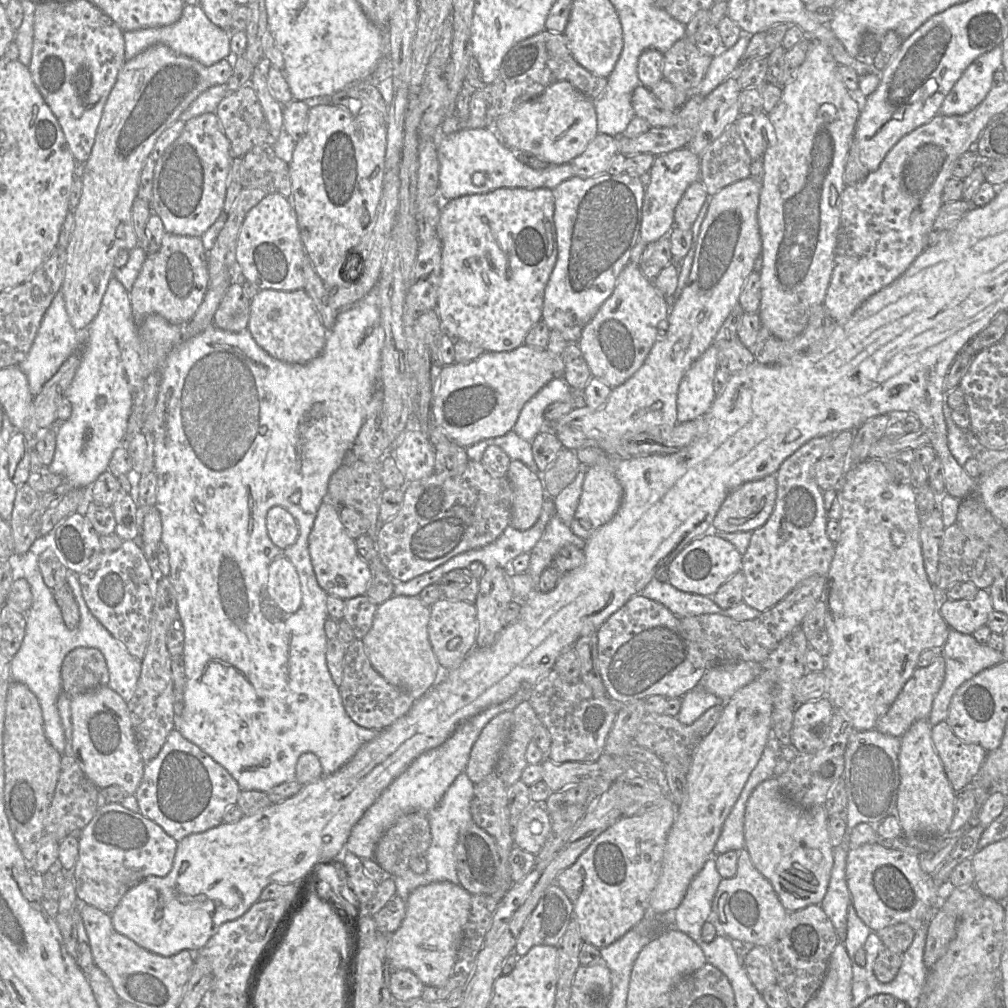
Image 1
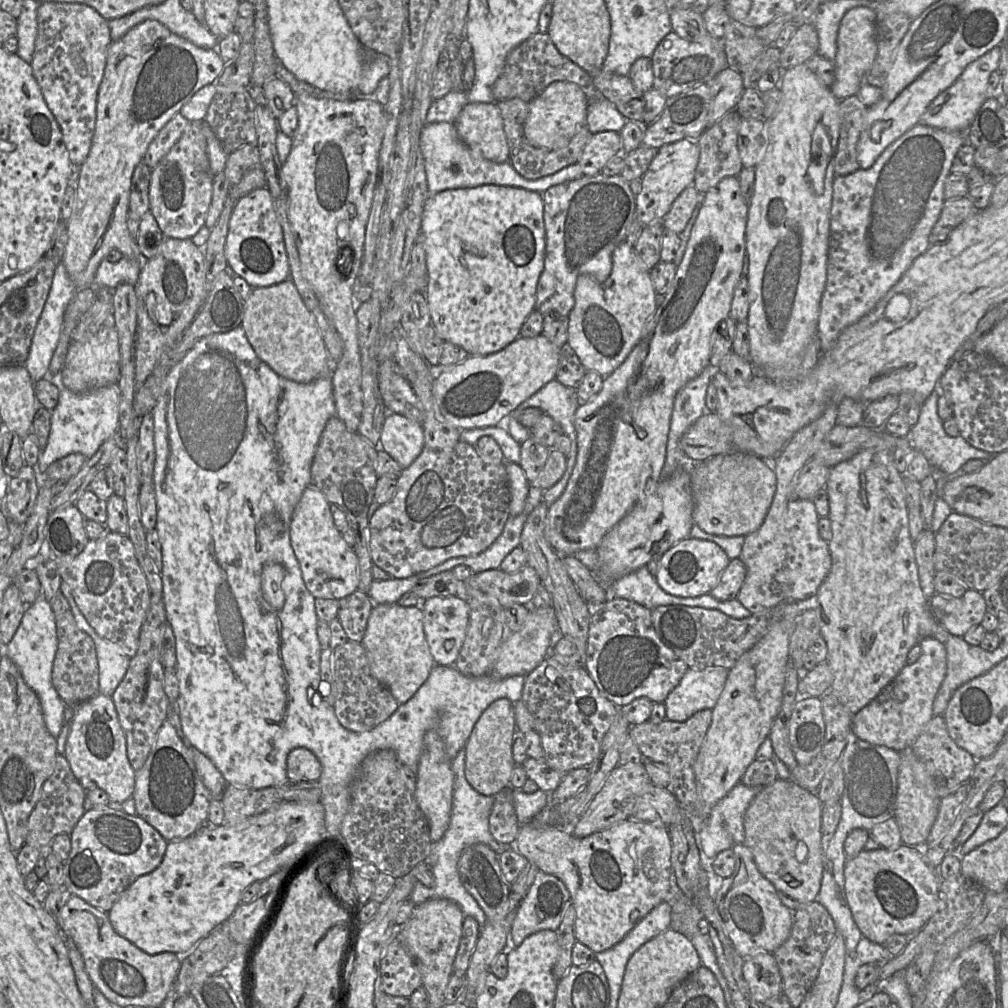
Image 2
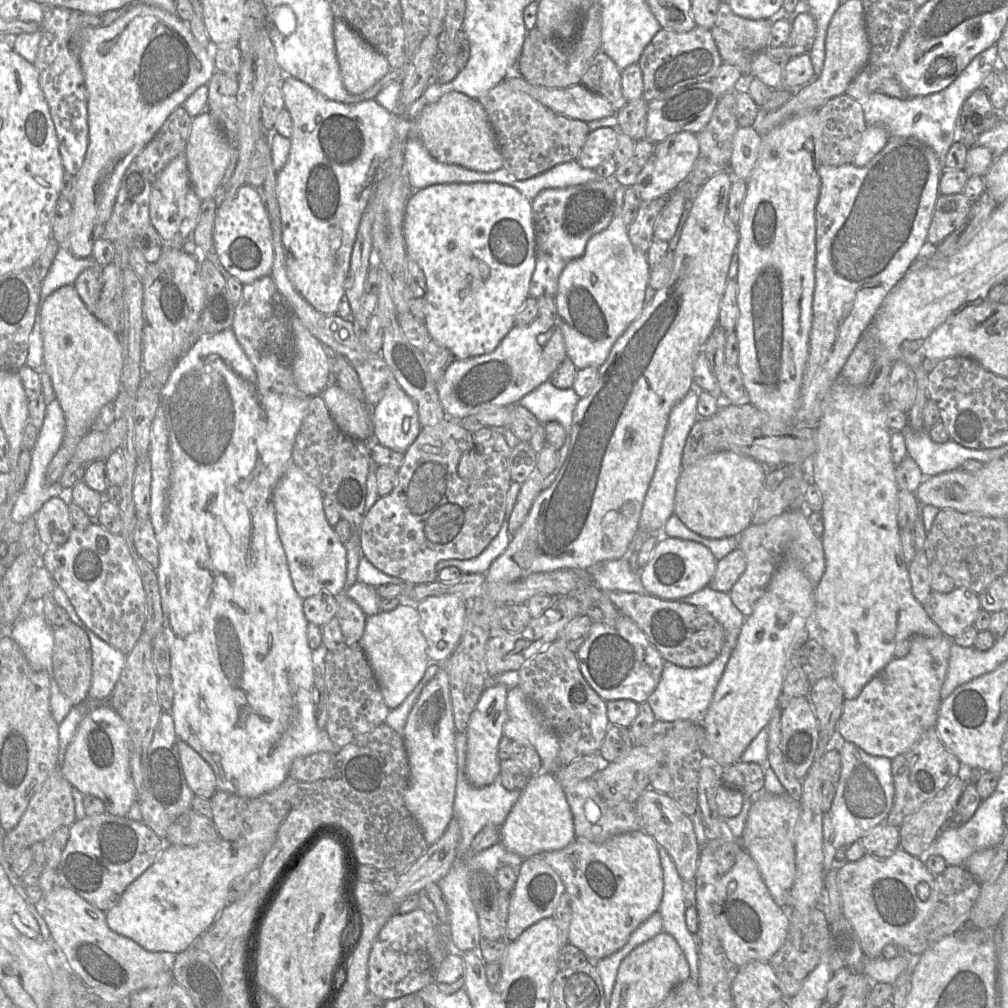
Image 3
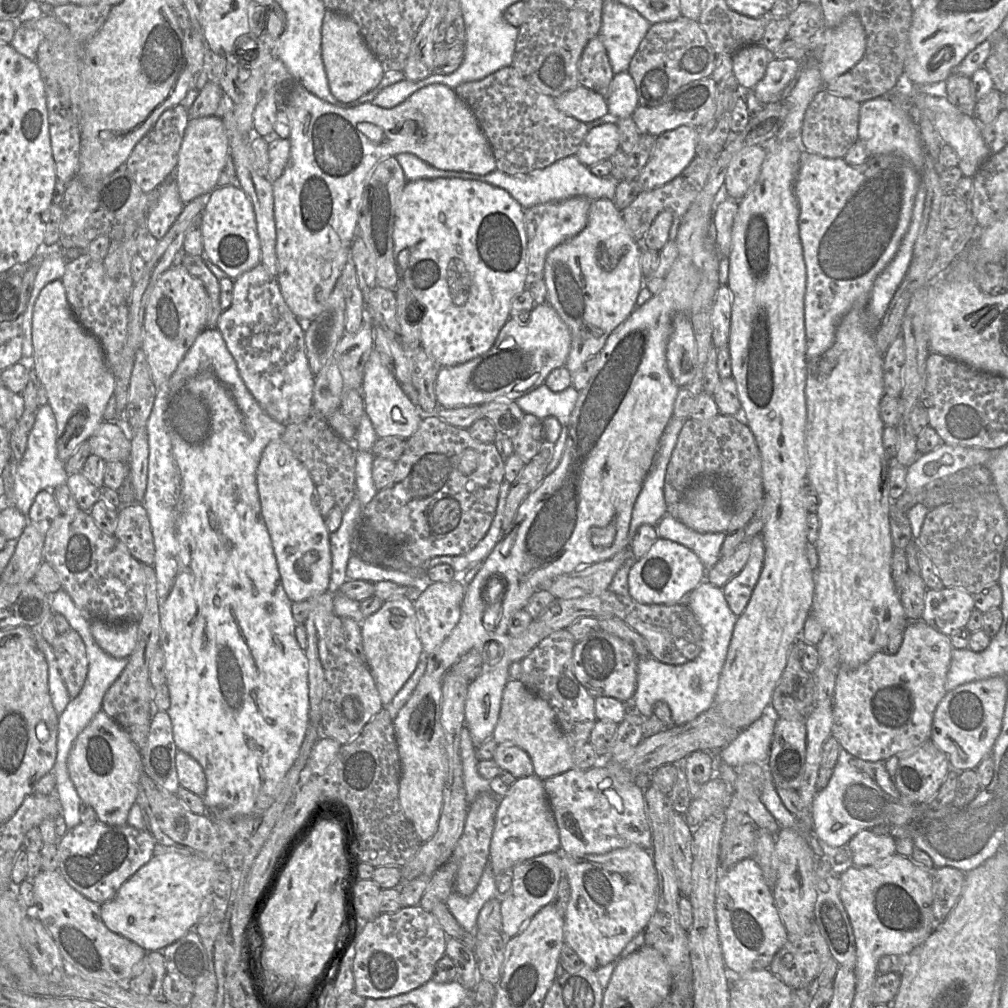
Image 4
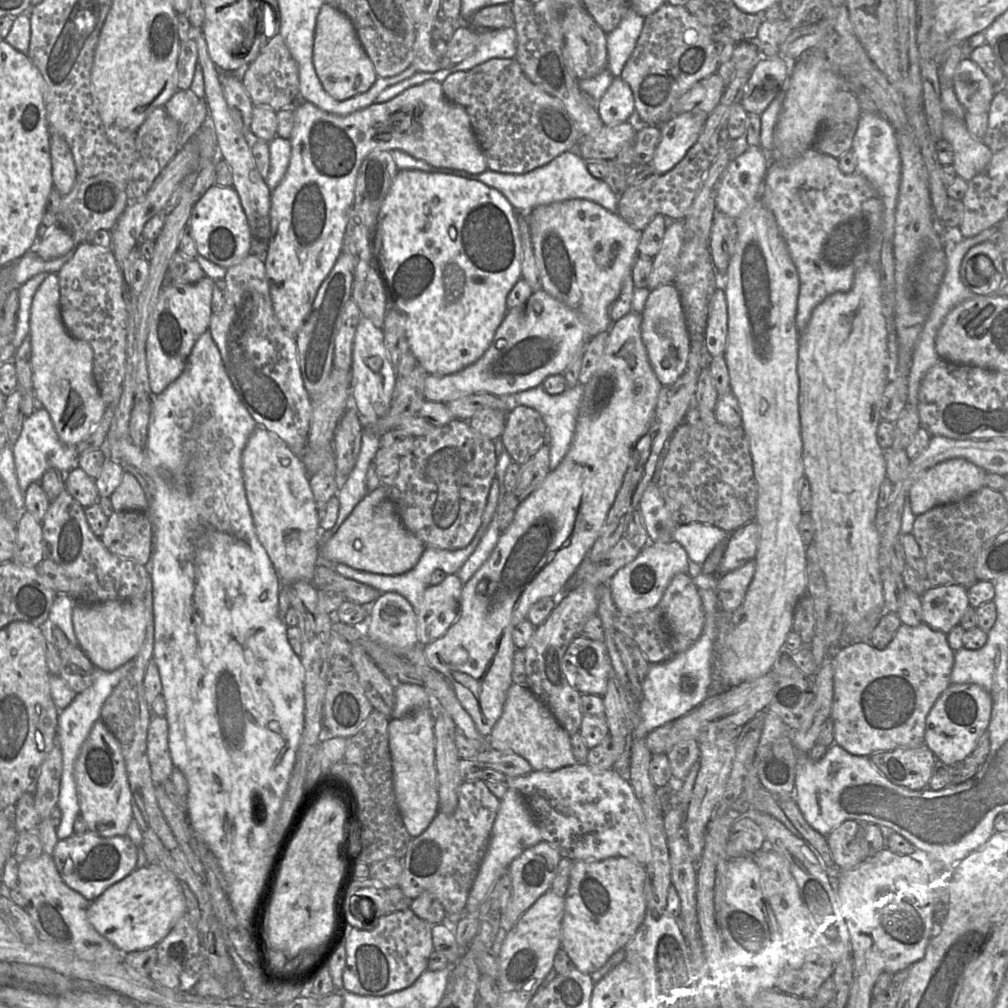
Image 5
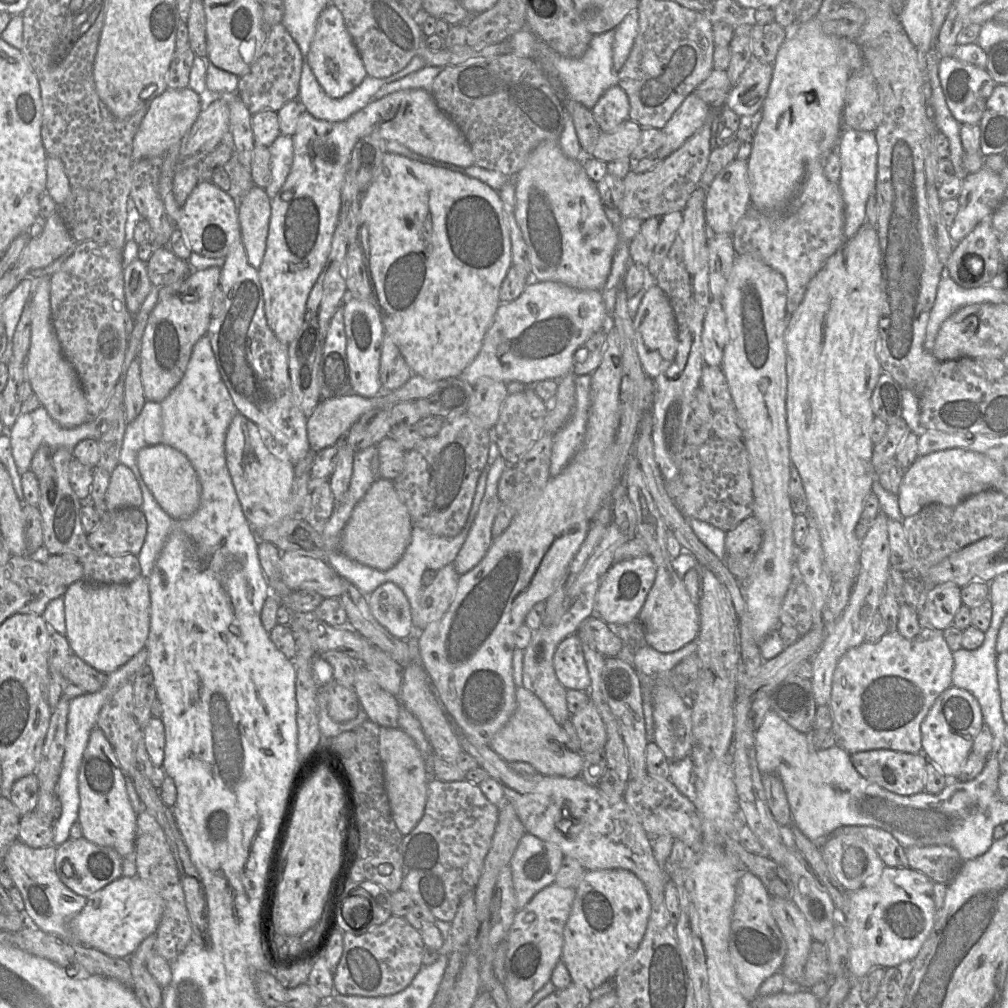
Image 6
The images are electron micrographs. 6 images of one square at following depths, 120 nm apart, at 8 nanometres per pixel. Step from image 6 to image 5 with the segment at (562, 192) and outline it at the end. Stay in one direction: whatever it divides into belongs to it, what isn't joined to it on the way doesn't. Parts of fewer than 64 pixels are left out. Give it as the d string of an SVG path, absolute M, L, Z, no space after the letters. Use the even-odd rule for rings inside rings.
M569 199L535 207L528 213L527 222L542 289L578 313L586 326L588 341L601 332L609 331L613 324L609 308L618 298L622 281L631 273L638 257L641 232L628 225L618 213L586 199Z

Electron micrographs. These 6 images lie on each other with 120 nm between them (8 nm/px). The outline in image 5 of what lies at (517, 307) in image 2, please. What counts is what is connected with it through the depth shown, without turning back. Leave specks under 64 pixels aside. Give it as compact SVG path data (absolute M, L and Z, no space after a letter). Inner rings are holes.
M399 170L383 201L376 227L372 232L370 265L376 270L383 283L386 294L386 310L398 310L398 313L404 314L406 338L417 363L428 374L454 374L474 363L488 349L508 310L506 297L521 278L522 248L517 212L502 193L478 180L452 174Z

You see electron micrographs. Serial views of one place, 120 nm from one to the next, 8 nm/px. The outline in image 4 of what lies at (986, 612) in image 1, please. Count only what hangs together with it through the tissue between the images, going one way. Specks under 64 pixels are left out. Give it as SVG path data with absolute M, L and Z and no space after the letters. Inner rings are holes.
M958 587L927 589L921 619L937 631L951 635L966 627L975 608L973 595Z

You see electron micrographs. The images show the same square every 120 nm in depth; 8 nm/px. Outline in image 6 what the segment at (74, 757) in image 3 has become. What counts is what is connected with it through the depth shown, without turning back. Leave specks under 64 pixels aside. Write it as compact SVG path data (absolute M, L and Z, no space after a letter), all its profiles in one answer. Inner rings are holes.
M95 727L90 733L78 772L78 822L82 837L88 841L115 849L123 858L135 849L137 814L126 790L126 774L102 730Z

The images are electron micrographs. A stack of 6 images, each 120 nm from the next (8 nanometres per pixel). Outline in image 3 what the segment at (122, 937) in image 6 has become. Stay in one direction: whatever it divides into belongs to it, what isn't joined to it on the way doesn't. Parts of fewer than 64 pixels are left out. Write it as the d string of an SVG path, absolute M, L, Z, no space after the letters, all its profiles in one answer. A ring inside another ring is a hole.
M220 836L217 841L193 846L165 843L165 848L155 862L126 888L119 902L105 912L107 925L148 951L182 952L195 944L226 906L226 896L231 882L236 877L257 869L273 843L274 840L256 840L249 845L233 845Z

